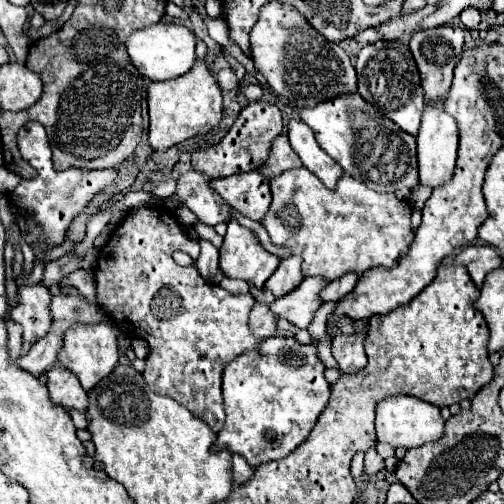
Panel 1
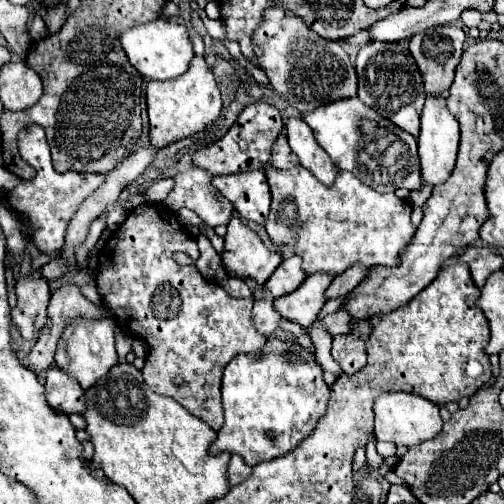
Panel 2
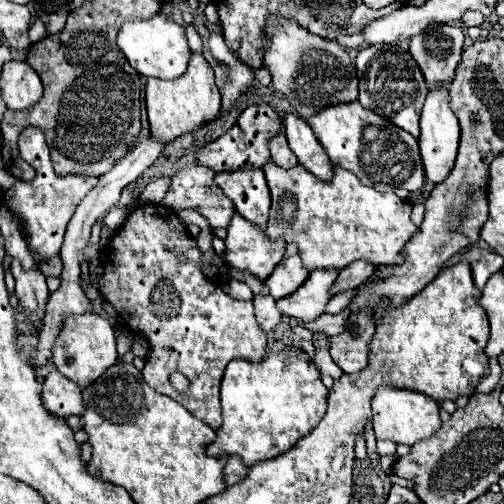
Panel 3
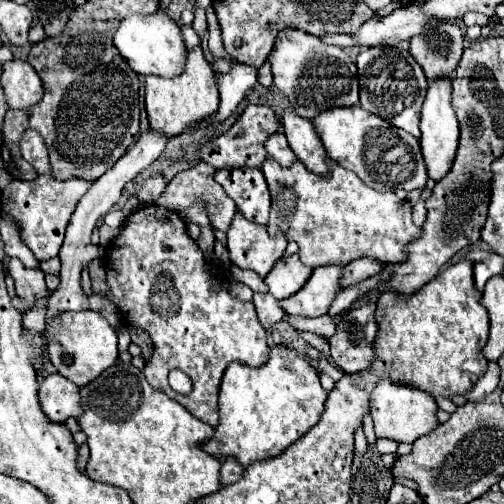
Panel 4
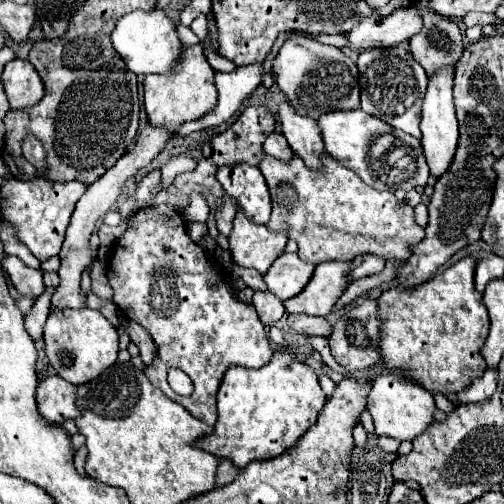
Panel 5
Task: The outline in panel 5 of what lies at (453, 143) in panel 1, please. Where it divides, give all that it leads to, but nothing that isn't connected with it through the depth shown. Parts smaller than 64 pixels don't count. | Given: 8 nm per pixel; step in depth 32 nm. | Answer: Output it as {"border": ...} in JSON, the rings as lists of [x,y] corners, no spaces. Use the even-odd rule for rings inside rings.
{"border":[[[442,68],[434,76],[428,78],[428,90],[422,104],[422,150],[426,156],[426,162],[430,166],[430,176],[440,178],[448,168],[456,152],[458,144],[458,120],[454,114],[454,102],[452,102],[452,84],[454,84],[454,68]]]}

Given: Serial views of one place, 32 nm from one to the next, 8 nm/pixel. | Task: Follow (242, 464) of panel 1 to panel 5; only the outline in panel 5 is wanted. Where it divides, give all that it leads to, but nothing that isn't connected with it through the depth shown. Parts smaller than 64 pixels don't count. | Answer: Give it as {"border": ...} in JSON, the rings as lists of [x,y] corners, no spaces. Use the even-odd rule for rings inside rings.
{"border":[[[220,460],[218,474],[216,474],[216,486],[230,484],[238,474],[240,474],[240,468],[236,468],[236,464],[232,464],[230,460]]]}

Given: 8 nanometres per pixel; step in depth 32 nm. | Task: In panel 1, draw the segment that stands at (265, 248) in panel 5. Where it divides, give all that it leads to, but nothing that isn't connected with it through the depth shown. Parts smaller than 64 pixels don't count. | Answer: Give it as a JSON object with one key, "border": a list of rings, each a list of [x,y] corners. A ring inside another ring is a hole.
{"border":[[[236,220],[228,222],[228,232],[220,246],[220,270],[226,278],[244,280],[262,288],[278,262],[278,256],[266,252],[262,244],[256,242],[252,230],[240,226]]]}

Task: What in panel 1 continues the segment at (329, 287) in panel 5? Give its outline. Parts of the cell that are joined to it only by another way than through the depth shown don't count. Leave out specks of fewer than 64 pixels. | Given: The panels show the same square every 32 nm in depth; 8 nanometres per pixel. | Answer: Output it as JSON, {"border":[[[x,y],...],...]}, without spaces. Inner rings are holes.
{"border":[[[304,278],[300,282],[300,288],[294,288],[288,292],[288,296],[278,298],[272,302],[272,312],[276,312],[278,318],[286,318],[296,328],[308,328],[314,312],[320,308],[320,290],[326,286],[320,278]]]}

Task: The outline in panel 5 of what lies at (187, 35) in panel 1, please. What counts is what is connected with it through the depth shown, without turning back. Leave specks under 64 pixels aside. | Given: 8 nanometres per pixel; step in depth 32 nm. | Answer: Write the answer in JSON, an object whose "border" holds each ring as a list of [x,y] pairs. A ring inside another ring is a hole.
{"border":[[[158,8],[152,12],[138,10],[122,16],[112,32],[112,44],[134,74],[170,74],[182,56],[176,24]]]}

